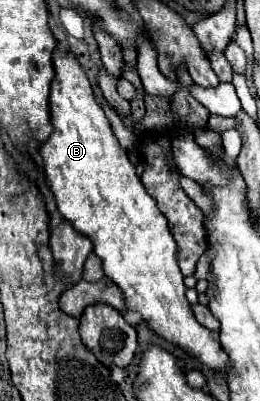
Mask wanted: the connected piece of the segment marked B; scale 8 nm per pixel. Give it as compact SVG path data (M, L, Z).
M56 51L54 69L56 69L56 95L54 91L50 95L50 115L52 115L54 131L40 145L40 155L44 159L44 169L50 179L50 189L56 197L58 211L72 223L72 227L78 233L82 233L94 243L94 253L102 259L106 277L112 279L124 295L126 311L140 313L142 319L158 337L162 337L164 341L172 345L178 345L198 363L206 365L208 369L214 369L220 375L226 375L230 369L228 355L222 351L216 335L194 319L192 307L186 299L184 275L180 273L180 267L176 261L178 245L168 229L168 221L156 207L156 201L146 193L146 187L136 175L134 165L128 163L128 155L120 147L118 139L114 137L102 107L96 103L90 81L86 79L80 63L74 59L72 53L62 55L60 51Z

